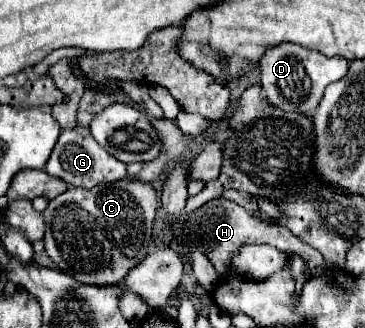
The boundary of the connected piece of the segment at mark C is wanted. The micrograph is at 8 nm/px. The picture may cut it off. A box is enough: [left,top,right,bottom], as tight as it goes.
[44,179,158,285]

